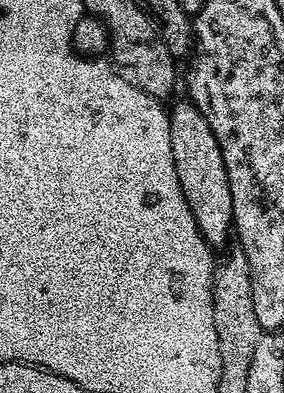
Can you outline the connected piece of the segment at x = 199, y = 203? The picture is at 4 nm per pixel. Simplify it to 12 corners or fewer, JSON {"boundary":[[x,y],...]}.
{"boundary":[[195,103],[168,114],[172,165],[211,248],[236,200],[216,133]]}

